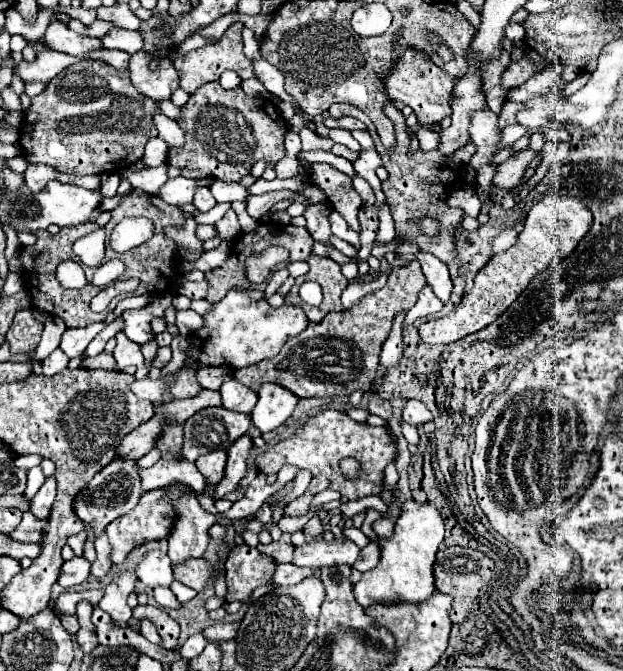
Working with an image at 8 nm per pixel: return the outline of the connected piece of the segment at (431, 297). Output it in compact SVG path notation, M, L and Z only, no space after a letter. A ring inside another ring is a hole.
M424 284L424 288L422 288L420 294L418 294L418 300L416 300L414 308L406 314L404 326L412 324L416 318L424 318L426 314L436 314L436 312L440 312L442 306L444 306L444 304L436 298L436 294L432 292L432 288L430 288L428 284Z

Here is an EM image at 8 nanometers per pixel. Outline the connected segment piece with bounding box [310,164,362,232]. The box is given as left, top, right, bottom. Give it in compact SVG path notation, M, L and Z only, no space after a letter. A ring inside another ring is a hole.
M312 164L310 182L320 186L332 208L348 222L352 230L360 232L358 212L362 208L362 198L354 190L352 178L338 172L330 164Z

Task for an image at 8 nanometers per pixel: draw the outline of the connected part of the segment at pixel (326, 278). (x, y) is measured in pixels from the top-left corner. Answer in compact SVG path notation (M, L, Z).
M311 255L308 260L309 272L295 279L295 284L289 292L298 292L300 285L311 280L322 286L324 300L320 306L308 306L300 304L311 322L322 322L322 318L328 312L344 312L344 306L340 302L340 294L347 287L347 280L341 272L341 266L328 257Z

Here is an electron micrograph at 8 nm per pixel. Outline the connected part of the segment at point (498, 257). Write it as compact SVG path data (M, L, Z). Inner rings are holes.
M546 196L536 206L530 208L528 218L524 222L524 230L520 232L514 246L510 246L506 252L494 254L488 264L478 270L474 276L474 286L468 294L462 296L460 304L446 316L424 322L418 326L418 334L426 344L452 344L468 334L474 334L488 324L492 324L530 284L536 272L542 272L542 268L548 268L550 260L568 256L572 248L584 238L584 234L590 230L592 224L592 212L586 210L586 206L572 198L572 196Z

